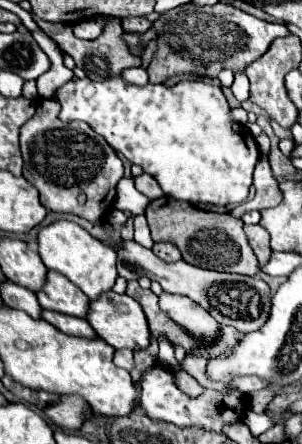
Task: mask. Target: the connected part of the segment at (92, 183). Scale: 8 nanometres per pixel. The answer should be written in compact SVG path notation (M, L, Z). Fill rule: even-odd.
M41 98L37 102L37 110L33 114L33 118L29 118L21 130L19 130L19 142L21 142L21 152L23 152L23 160L25 166L29 170L31 176L25 176L37 190L41 196L41 204L51 210L51 212L71 212L77 216L87 218L89 222L103 222L107 212L113 206L115 200L115 188L117 182L123 178L123 162L117 156L117 152L113 152L113 148L109 148L109 144L105 144L105 140L101 140L101 136L97 136L89 124L85 122L61 122L57 120L59 114L59 104L53 98Z

